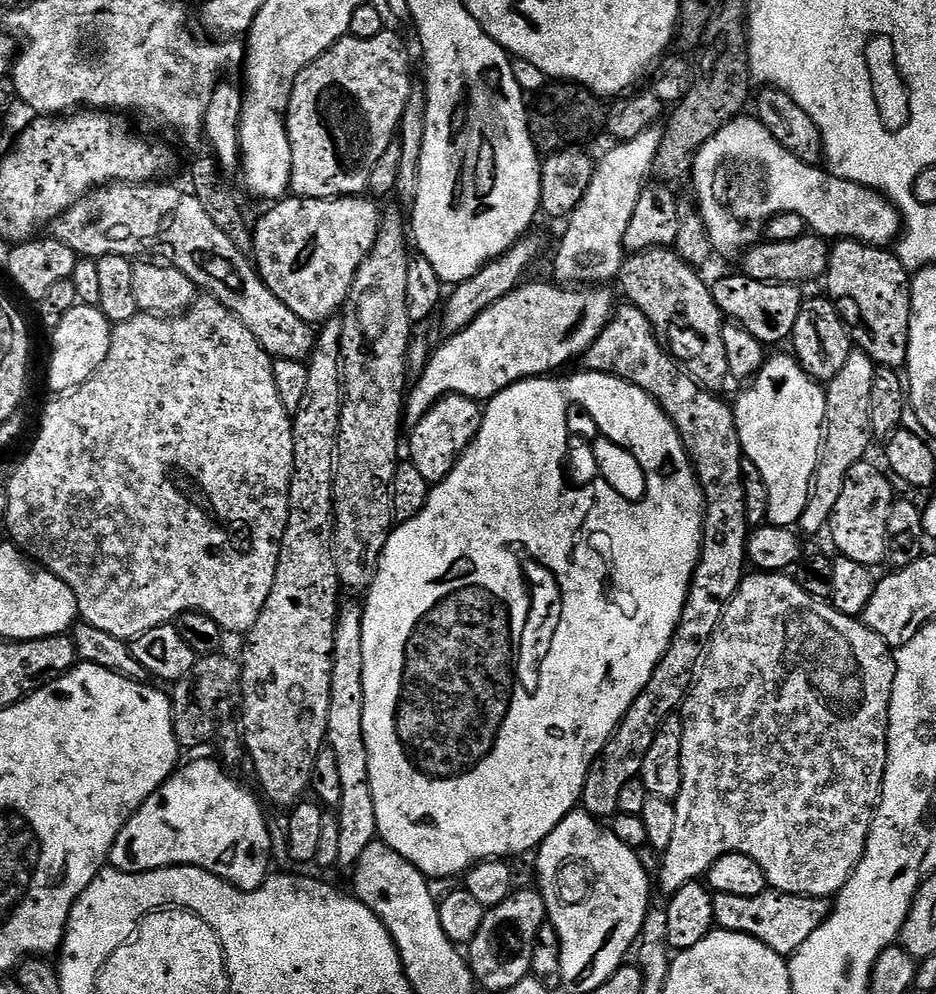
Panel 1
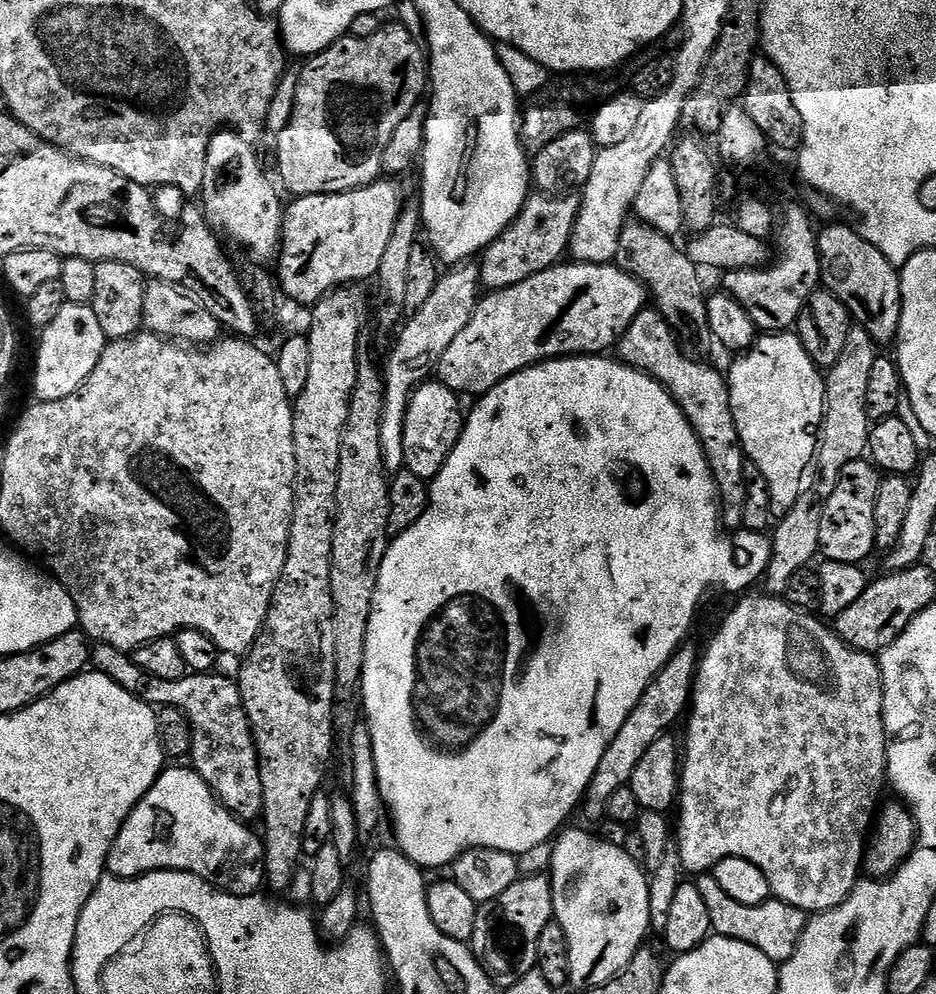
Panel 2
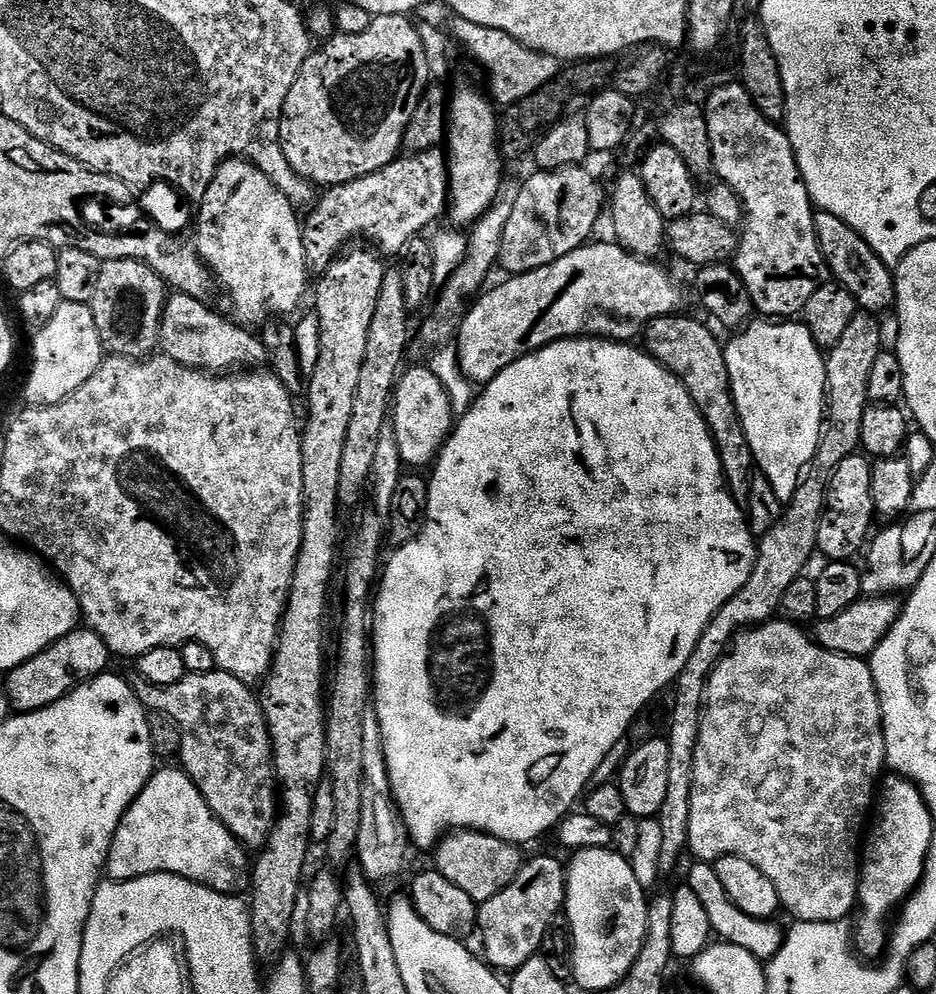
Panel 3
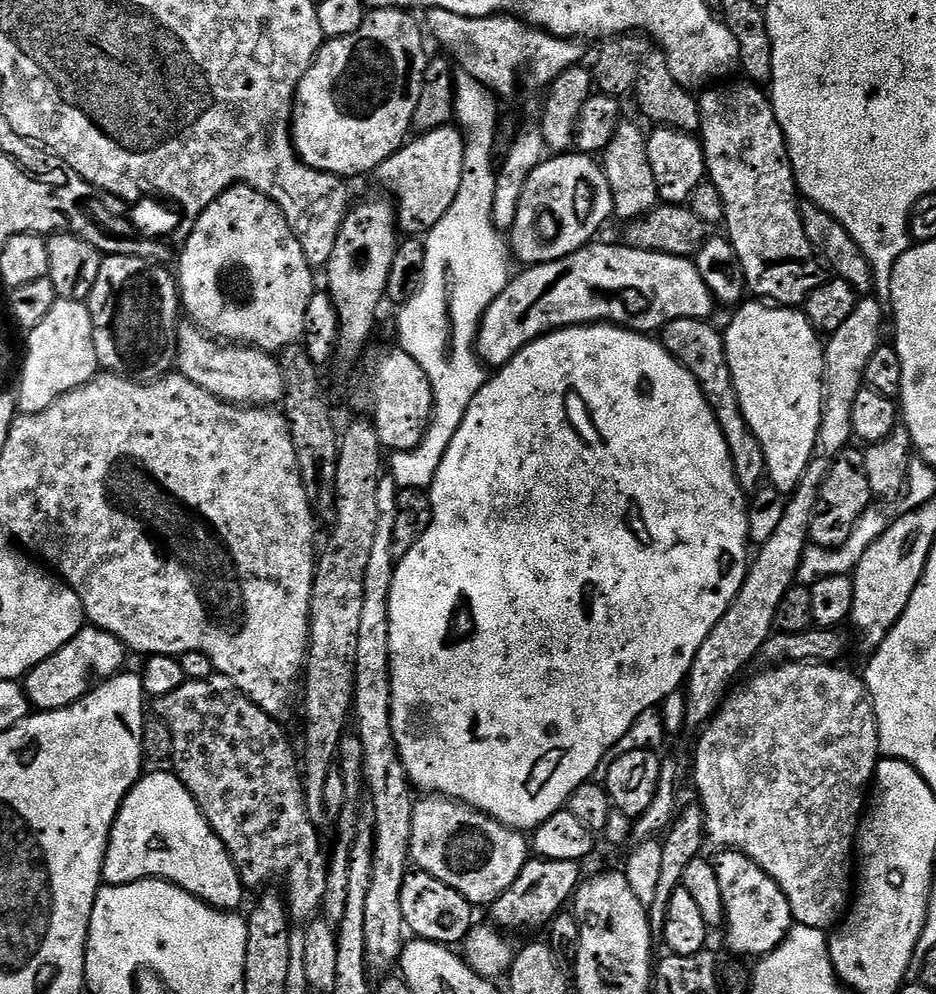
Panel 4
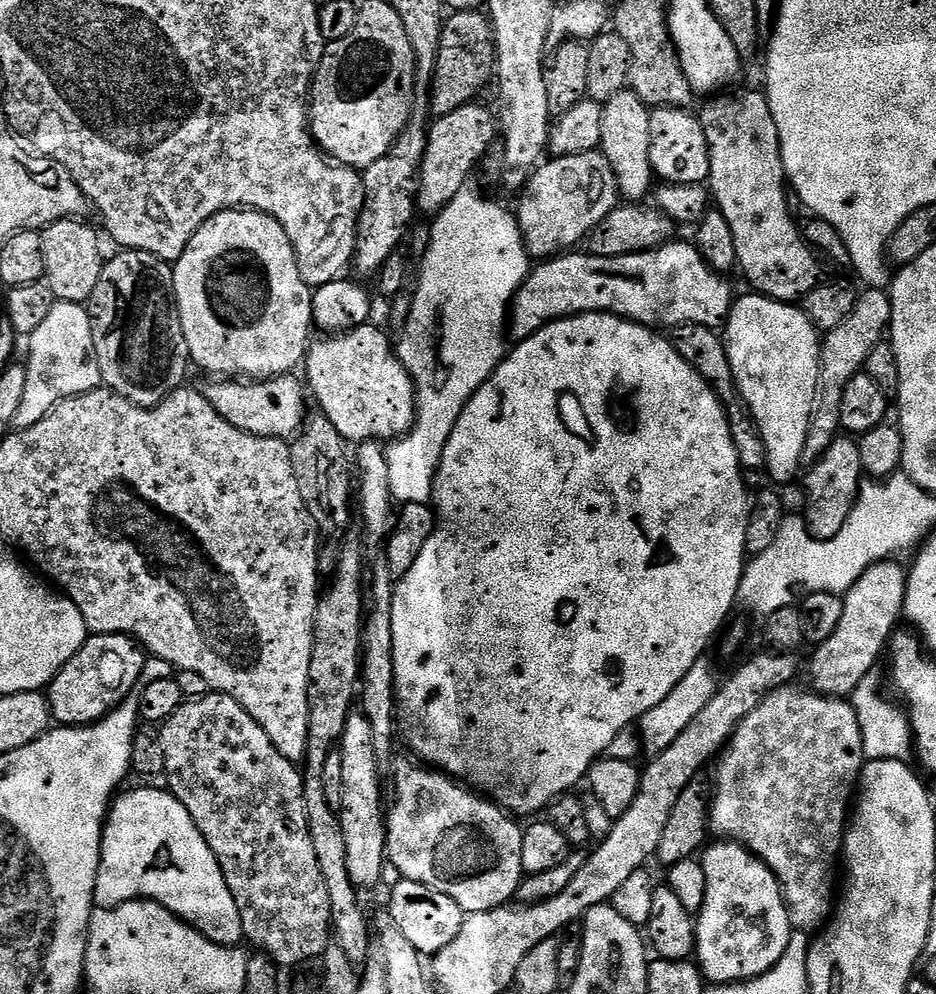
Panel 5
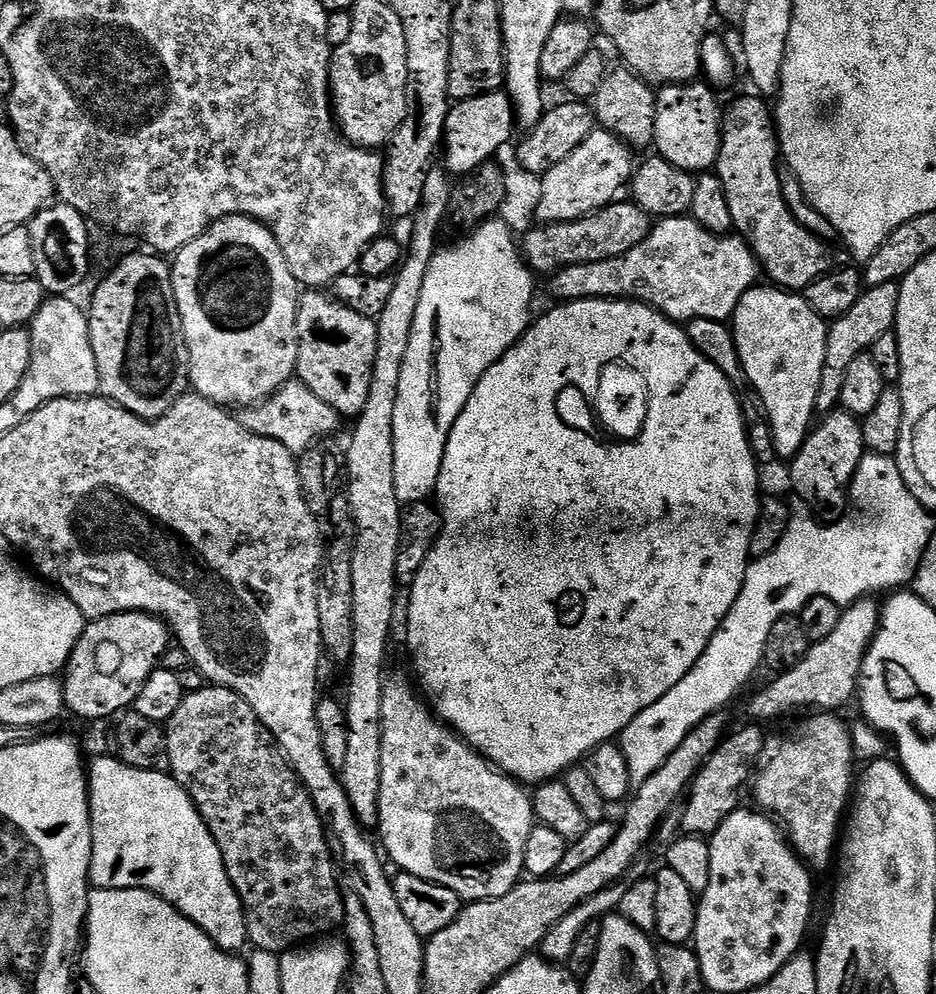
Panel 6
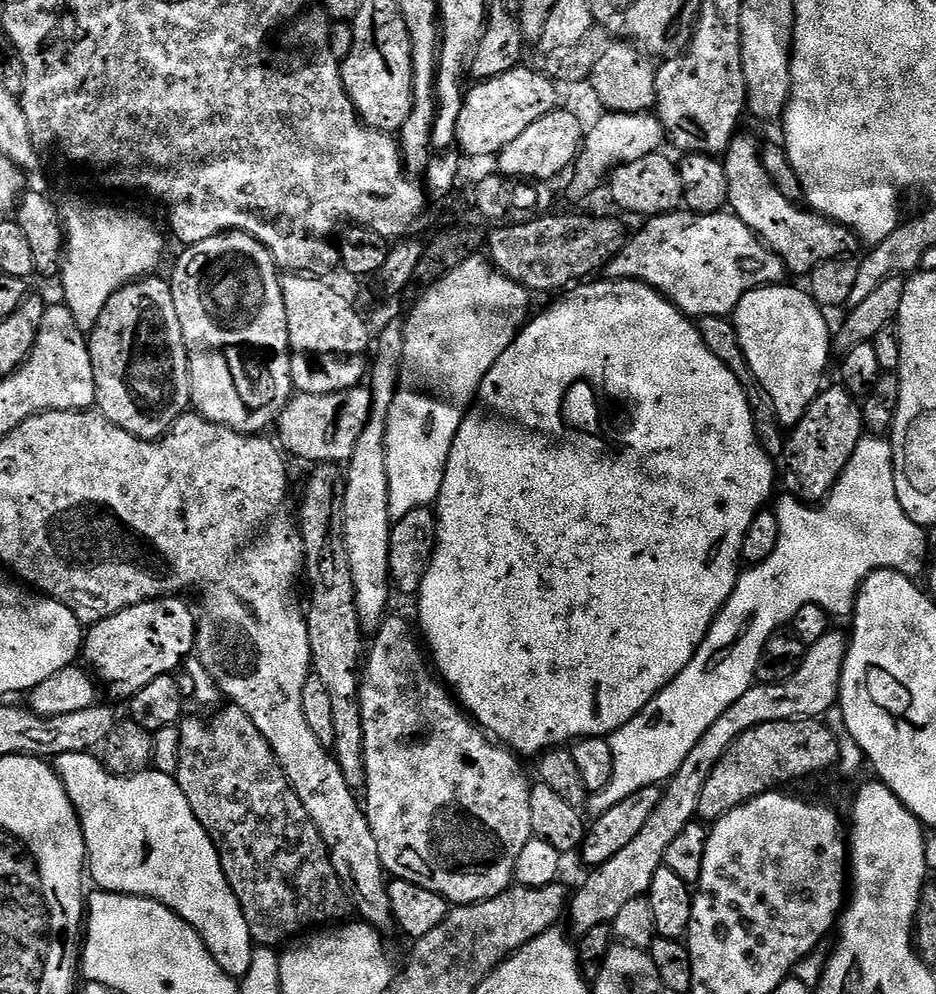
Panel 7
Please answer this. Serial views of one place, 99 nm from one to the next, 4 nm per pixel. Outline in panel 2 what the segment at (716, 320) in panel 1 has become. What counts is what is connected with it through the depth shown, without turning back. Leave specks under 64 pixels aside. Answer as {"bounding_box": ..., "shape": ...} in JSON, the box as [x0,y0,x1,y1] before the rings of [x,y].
{"bounding_box":[614,218,709,337],"shape":[[[632,218],[625,224],[618,238],[618,254],[614,263],[617,268],[628,272],[644,285],[656,311],[664,315],[668,325],[676,329],[681,337],[707,337],[709,330],[706,291],[704,292],[704,284],[700,281],[702,272],[688,257],[687,251],[681,245],[679,248],[676,243],[673,237],[662,234]]]}

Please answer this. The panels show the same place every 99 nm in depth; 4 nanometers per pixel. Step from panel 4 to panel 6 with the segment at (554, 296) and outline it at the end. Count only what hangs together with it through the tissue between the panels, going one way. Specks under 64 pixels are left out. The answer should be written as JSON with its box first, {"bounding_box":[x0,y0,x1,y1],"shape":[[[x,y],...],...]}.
{"bounding_box":[555,215,758,321],"shape":[[[687,215],[669,216],[653,227],[642,243],[618,258],[562,268],[555,273],[556,300],[632,298],[657,308],[669,320],[697,318],[731,321],[742,294],[757,283],[758,261],[747,240],[736,234],[706,230]]]}

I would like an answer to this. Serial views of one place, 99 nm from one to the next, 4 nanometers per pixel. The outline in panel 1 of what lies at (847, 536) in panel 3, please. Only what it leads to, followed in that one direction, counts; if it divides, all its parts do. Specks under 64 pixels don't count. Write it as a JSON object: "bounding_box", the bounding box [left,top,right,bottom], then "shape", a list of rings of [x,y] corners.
{"bounding_box":[830,458,894,566],"shape":[[[865,458],[850,466],[850,474],[846,474],[846,486],[842,486],[842,495],[834,506],[830,533],[832,532],[832,544],[839,555],[859,564],[877,566],[876,564],[883,565],[888,555],[886,521],[890,518],[894,495],[892,496],[893,481],[889,473],[881,465],[880,469],[870,461],[871,459]]]}

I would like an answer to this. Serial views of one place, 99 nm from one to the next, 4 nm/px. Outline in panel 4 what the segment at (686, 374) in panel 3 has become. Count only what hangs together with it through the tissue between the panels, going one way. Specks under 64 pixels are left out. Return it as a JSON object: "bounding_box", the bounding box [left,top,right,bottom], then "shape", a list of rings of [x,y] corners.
{"bounding_box":[662,318,766,493],"shape":[[[694,318],[671,320],[662,329],[662,343],[666,351],[698,382],[698,386],[702,390],[706,402],[712,407],[718,426],[726,438],[728,453],[732,455],[732,465],[736,471],[736,480],[745,493],[755,492],[757,488],[761,487],[766,476],[764,451],[758,438],[754,438],[754,434],[748,429],[748,423],[740,409],[738,394],[734,390],[734,382],[726,358],[721,329],[719,327],[716,329],[708,320],[695,320]]]}

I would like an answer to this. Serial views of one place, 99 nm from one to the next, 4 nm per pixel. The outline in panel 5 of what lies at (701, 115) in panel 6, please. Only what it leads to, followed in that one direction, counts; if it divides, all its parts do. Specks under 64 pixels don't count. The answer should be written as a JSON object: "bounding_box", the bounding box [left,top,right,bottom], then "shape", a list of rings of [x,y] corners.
{"bounding_box":[650,106,710,184],"shape":[[[671,106],[653,107],[650,118],[650,162],[653,173],[667,184],[704,184],[710,174],[710,150],[699,115]]]}

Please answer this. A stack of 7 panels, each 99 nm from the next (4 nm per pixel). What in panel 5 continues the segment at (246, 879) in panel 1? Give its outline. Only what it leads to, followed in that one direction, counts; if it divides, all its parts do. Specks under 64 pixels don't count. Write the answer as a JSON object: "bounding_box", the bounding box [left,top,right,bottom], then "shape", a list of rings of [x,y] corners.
{"bounding_box":[96,788,242,928],"shape":[[[132,788],[129,792],[122,792],[112,800],[104,821],[104,837],[100,843],[100,865],[96,879],[97,893],[116,892],[119,888],[140,884],[160,872],[161,878],[164,879],[165,890],[182,907],[189,908],[198,919],[205,920],[216,928],[237,927],[240,924],[242,911],[240,903],[232,893],[228,879],[224,877],[216,851],[208,845],[208,839],[201,834],[187,803],[164,788]]]}

